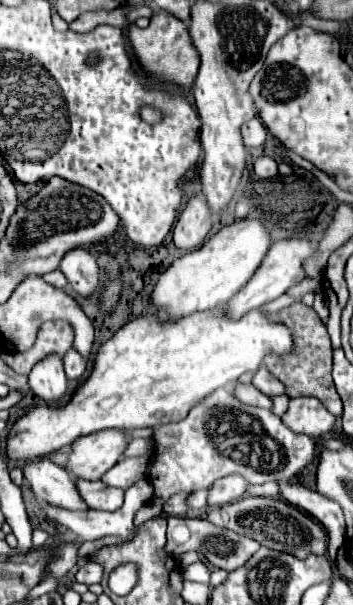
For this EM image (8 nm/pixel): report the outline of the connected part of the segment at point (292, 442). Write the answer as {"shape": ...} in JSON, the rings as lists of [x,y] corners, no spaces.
{"shape":[[[218,388],[210,398],[202,400],[202,404],[196,404],[184,420],[160,426],[154,438],[158,440],[158,456],[154,456],[154,468],[150,468],[154,496],[136,512],[134,530],[126,538],[104,536],[100,540],[82,542],[78,548],[78,558],[90,558],[104,546],[126,544],[134,540],[138,528],[154,516],[160,516],[164,500],[176,492],[196,492],[210,488],[218,478],[228,474],[242,474],[252,484],[264,484],[270,480],[288,482],[308,464],[312,464],[316,456],[314,440],[310,436],[292,432],[272,412],[244,406],[224,388]]]}

